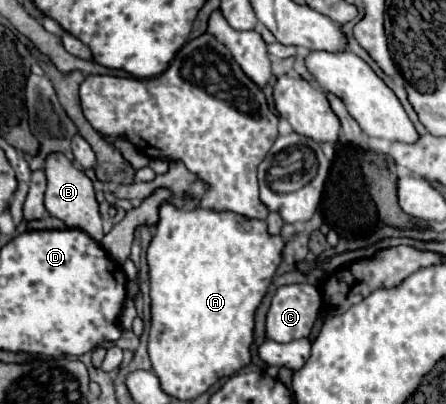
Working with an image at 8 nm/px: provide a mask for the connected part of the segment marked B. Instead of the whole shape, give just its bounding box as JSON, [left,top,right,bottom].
[45,153,103,241]

